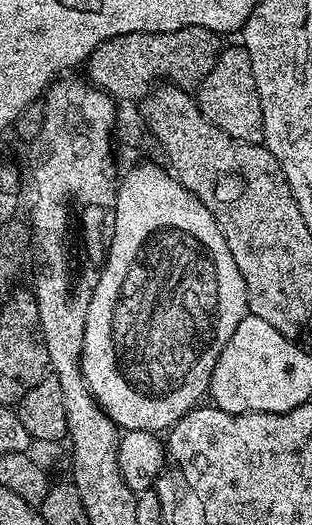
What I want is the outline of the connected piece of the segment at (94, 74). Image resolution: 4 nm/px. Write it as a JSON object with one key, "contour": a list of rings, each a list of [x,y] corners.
{"contour":[[[185,26],[176,32],[132,32],[97,46],[84,63],[84,74],[91,86],[97,86],[119,103],[137,103],[158,83],[183,88],[201,86],[218,59],[218,42],[219,35],[199,26]]]}

